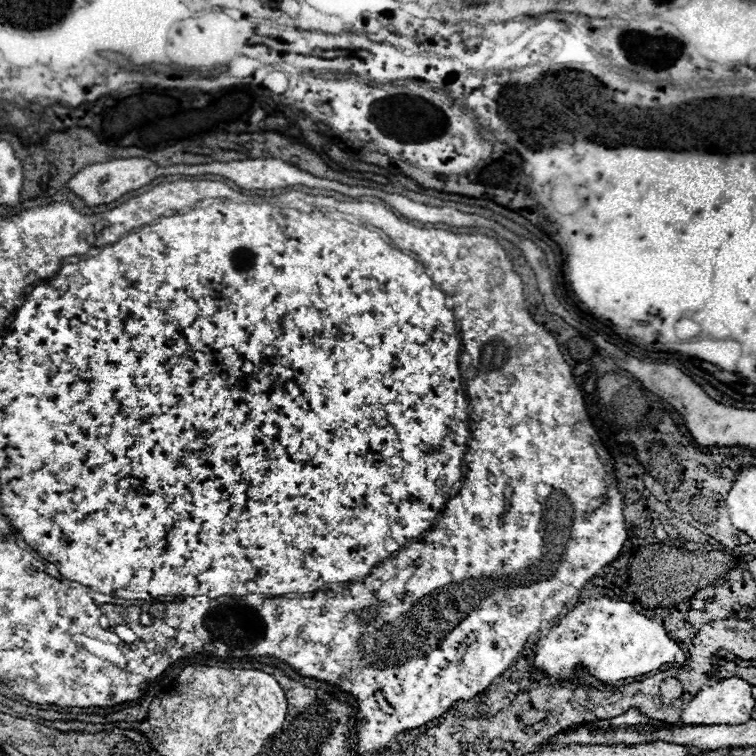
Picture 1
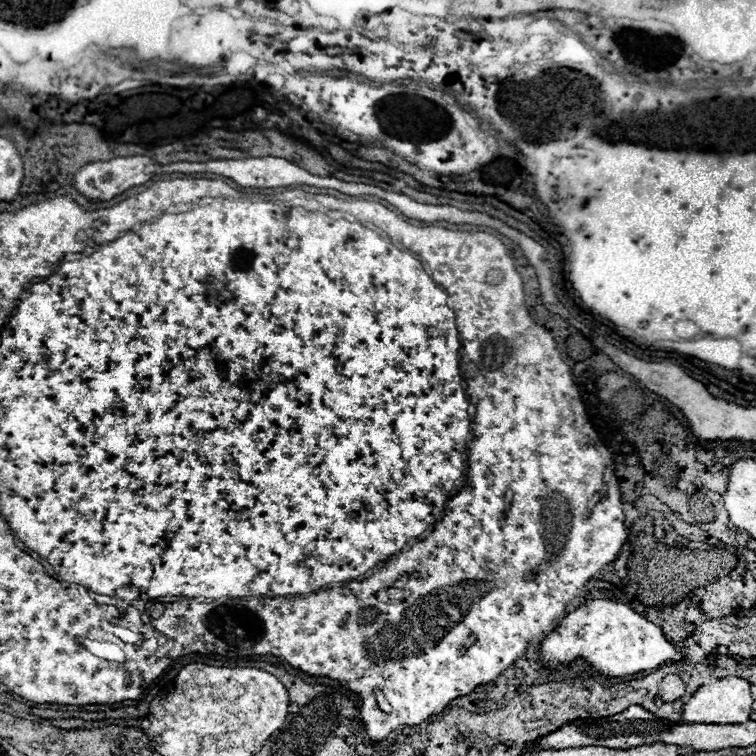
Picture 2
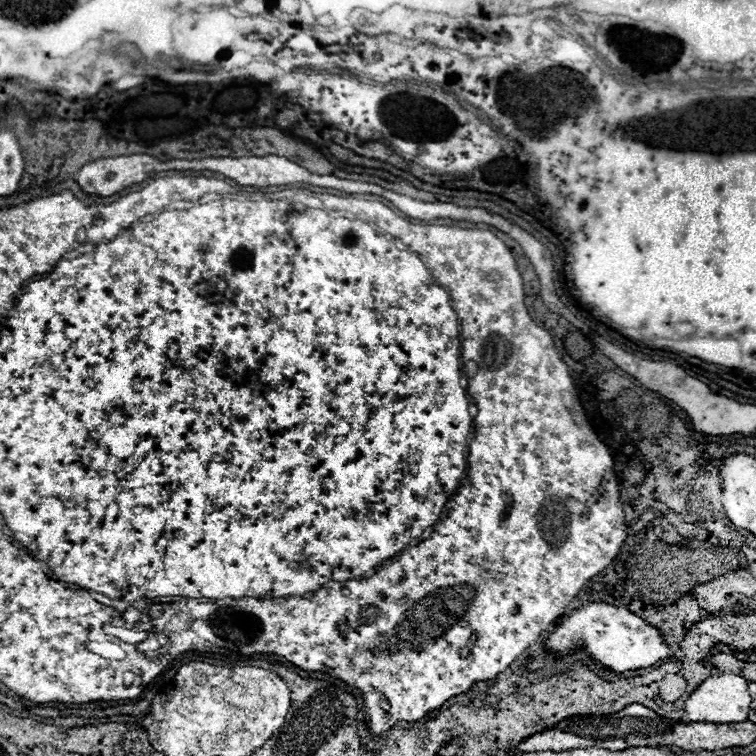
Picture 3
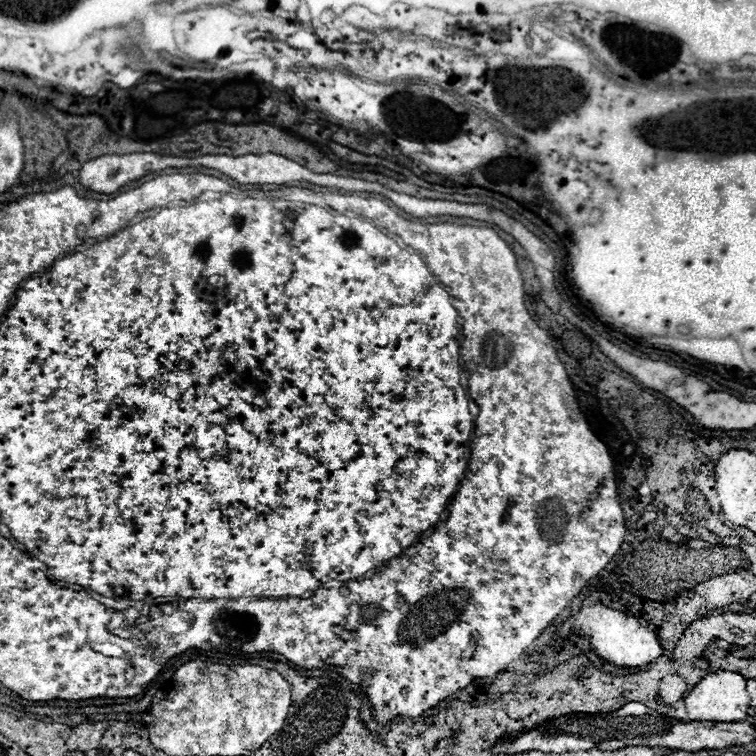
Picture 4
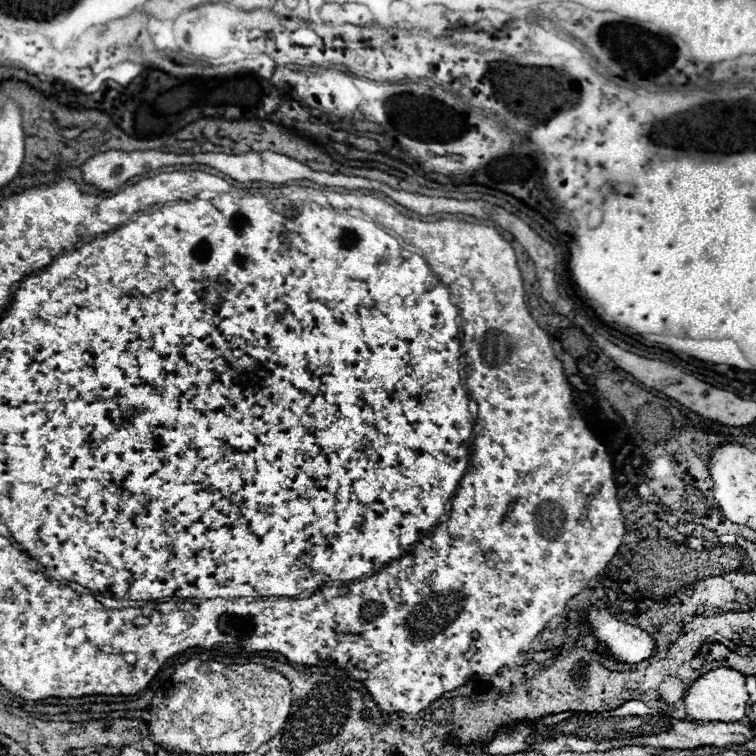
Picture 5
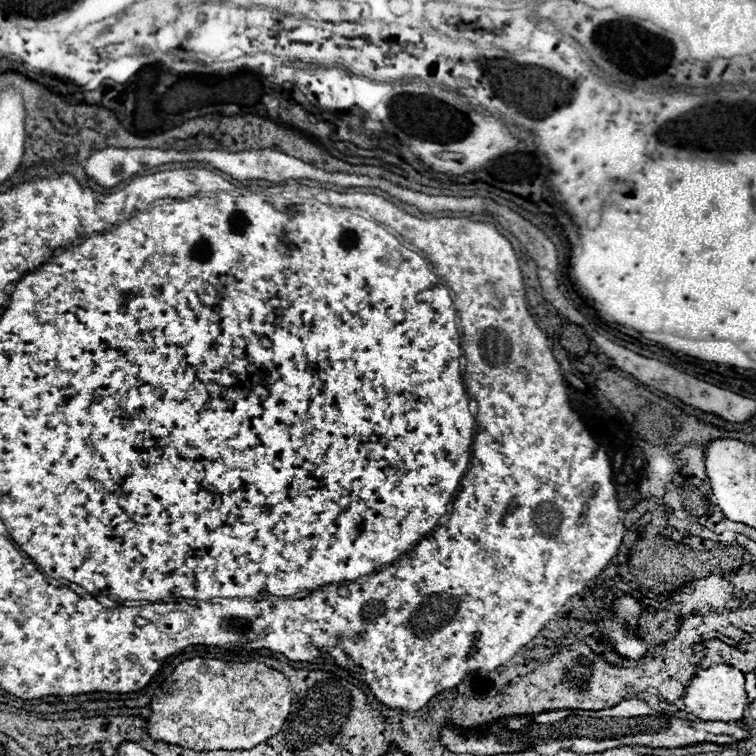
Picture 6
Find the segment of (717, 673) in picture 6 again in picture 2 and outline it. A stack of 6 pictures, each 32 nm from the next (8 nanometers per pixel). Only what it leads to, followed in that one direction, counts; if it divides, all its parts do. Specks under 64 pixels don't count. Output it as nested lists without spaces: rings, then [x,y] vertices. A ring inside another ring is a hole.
[[[724,676],[712,680],[698,688],[698,692],[684,704],[682,722],[684,724],[714,723],[714,724],[740,724],[750,718],[754,698],[750,696],[750,684],[736,676]]]

